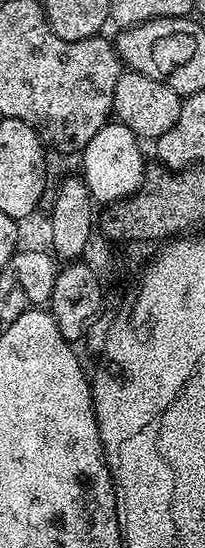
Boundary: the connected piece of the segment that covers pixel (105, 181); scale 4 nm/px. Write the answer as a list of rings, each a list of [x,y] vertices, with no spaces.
[[[108,121],[100,131],[93,133],[81,152],[81,177],[96,204],[117,203],[120,199],[135,194],[143,186],[145,166],[143,167],[143,155],[139,152],[139,146],[141,143],[136,135],[118,121]]]

